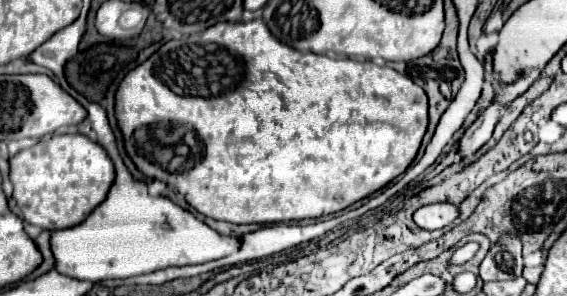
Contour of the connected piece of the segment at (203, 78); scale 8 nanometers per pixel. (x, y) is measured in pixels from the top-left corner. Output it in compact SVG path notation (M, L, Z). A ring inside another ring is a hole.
M252 19L248 23L224 21L222 25L212 25L202 33L166 41L158 51L154 51L144 63L126 73L126 77L120 81L114 95L114 113L118 127L122 131L124 149L132 159L132 163L138 167L138 171L142 171L150 179L160 179L168 185L174 185L178 193L184 195L188 205L192 205L198 213L228 223L280 223L280 221L314 219L342 211L352 203L382 189L398 175L402 175L406 167L414 161L422 137L426 133L428 97L422 87L418 87L406 75L394 71L388 66L388 61L382 58L354 61L354 59L330 59L326 55L316 53L298 53L296 49L290 49L288 45L276 41L276 37L268 31L262 19Z

